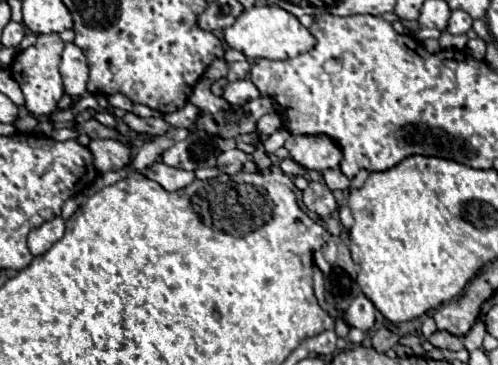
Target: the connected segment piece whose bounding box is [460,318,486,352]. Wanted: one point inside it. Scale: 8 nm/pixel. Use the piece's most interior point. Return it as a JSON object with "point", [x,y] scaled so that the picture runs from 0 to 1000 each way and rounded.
{"point":[950,926]}

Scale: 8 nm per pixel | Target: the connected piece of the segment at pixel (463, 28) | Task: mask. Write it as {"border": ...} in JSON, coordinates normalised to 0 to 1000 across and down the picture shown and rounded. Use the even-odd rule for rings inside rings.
{"border":[[[912,27],[904,66],[900,66],[900,88],[904,93],[936,93],[944,77],[948,77],[948,49],[932,27]]]}

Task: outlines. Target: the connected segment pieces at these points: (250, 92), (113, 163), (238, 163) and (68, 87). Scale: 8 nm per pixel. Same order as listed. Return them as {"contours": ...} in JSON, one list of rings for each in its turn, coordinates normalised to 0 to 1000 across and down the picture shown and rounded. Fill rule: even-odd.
{"contours":[[[[474,219],[450,241],[450,268],[462,285],[494,285],[498,274],[510,274],[518,263],[522,263],[522,252],[502,219]]],[[[185,384],[181,416],[189,427],[189,455],[197,471],[245,466],[261,444],[261,411],[237,384]]],[[[470,405],[470,411],[454,411],[454,416],[446,416],[446,422],[438,427],[434,460],[438,460],[442,471],[466,482],[466,477],[474,477],[478,466],[486,466],[490,444],[494,444],[494,422],[490,422],[486,411]]],[[[133,121],[120,170],[120,203],[129,219],[129,247],[145,268],[157,268],[173,252],[177,225],[177,175],[169,142],[153,121]]]]}

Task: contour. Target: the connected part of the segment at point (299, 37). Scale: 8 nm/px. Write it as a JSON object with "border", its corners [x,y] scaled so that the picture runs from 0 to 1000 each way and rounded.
{"border":[[[526,16],[490,27],[474,49],[470,71],[450,82],[450,104],[462,132],[490,142],[498,159],[538,159],[538,164],[594,159],[598,148],[618,142],[635,121],[635,104],[622,93],[622,82],[606,71],[590,38],[566,27],[562,16]]]}

